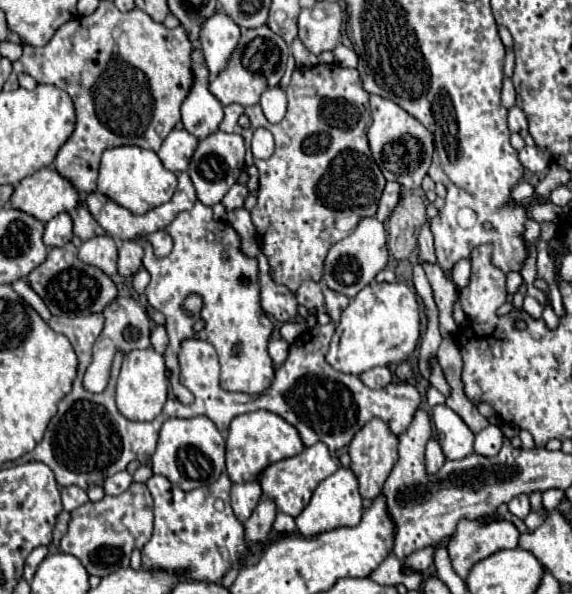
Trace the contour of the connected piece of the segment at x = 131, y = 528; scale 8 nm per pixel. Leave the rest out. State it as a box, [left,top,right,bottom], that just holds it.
[61,483,153,577]

